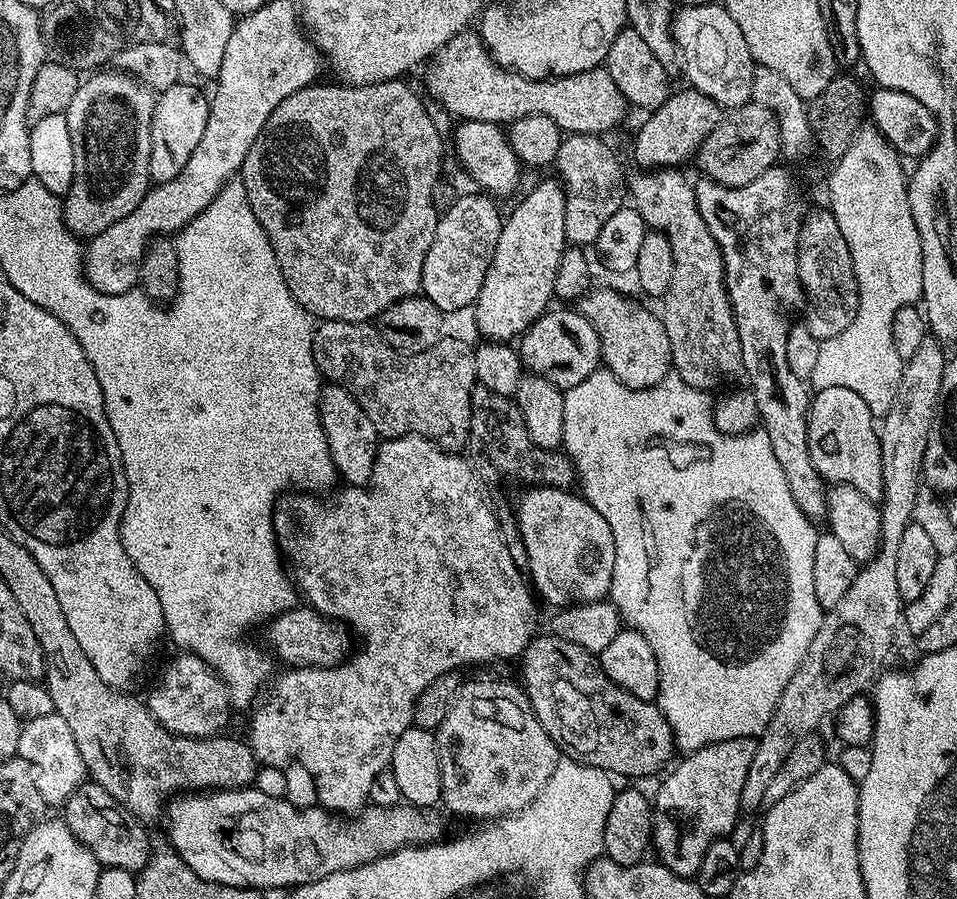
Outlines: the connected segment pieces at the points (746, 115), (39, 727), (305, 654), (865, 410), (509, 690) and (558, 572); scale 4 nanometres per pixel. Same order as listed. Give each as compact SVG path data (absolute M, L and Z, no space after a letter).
M749 102L740 108L733 108L710 130L710 134L696 151L694 164L701 168L707 179L734 186L746 186L754 182L767 168L781 159L780 127L776 115L766 106Z
M55 714L46 718L34 718L21 727L18 738L18 755L26 762L30 762L32 771L36 774L38 794L42 794L45 805L63 806L85 783L86 773L82 754L78 754L78 746L74 742L74 734L70 734L70 726L61 716Z
M297 606L275 616L268 621L266 631L271 655L277 661L285 660L285 665L297 668L332 668L335 664L343 664L354 648L354 636L347 624L329 620L307 606Z
M830 386L821 388L811 397L808 406L808 453L814 462L814 468L829 485L845 484L854 486L854 490L862 490L866 498L877 502L884 498L884 466L880 449L880 433L877 417L873 416L868 403L854 390L846 390L846 386Z
M472 680L468 684L467 681L467 683L461 687L460 693L456 695L456 701L450 710L450 714L446 714L442 726L435 729L435 734L438 754L440 755L440 773L442 774L440 799L443 807L448 807L456 816L488 816L484 818L503 818L506 816L513 816L515 812L522 811L526 806L530 806L530 802L534 802L534 798L538 798L542 786L546 786L546 782L550 782L550 774L554 774L554 766L557 760L561 759L562 756L559 747L550 738L550 734L546 734L542 722L538 722L538 718L534 714L534 710L528 701L528 695L525 694L523 687L516 682L507 684L504 680Z
M532 486L525 492L528 493L521 498L520 508L515 509L516 522L520 526L524 555L528 558L526 572L539 599L549 600L555 606L589 604L605 599L611 593L614 578L614 534L610 534L606 518L602 518L602 514L598 514L598 510L594 510L583 495L572 490Z

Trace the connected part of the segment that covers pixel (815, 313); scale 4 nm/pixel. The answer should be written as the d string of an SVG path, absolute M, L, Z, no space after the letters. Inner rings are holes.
M821 206L817 212L809 211L800 227L798 238L798 270L800 284L804 287L804 303L802 305L802 323L821 342L834 338L834 334L842 334L850 322L854 322L854 314L858 314L858 282L854 274L854 262L850 258L850 246L846 246L846 238L842 238L842 230L838 230L838 222L834 222L834 214L827 207Z

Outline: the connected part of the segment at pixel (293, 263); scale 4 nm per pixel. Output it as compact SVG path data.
M403 79L355 86L343 82L335 83L317 82L283 100L270 114L266 126L262 126L254 146L250 146L250 154L246 154L238 176L244 181L246 198L250 202L250 210L254 210L254 218L258 218L262 230L266 230L266 238L270 238L274 258L278 258L282 278L293 298L317 321L337 320L366 324L375 321L394 302L407 296L415 296L421 291L422 262L426 262L426 250L430 250L430 242L434 242L438 219L438 207L432 201L432 195L436 192L440 167L444 164L444 140L440 137L431 114L424 109L419 94L410 85L404 84Z

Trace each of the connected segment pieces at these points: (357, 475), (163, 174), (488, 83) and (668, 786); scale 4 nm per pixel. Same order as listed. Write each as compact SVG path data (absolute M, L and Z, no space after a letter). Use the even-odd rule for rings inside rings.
M325 383L320 390L320 421L322 430L326 430L326 446L330 446L330 458L343 483L348 486L364 486L371 481L378 437L374 422L370 422L366 410L342 386Z
M181 82L156 96L154 118L150 126L150 177L155 183L170 182L182 174L182 166L190 162L194 146L206 134L209 97L200 88Z
M475 31L459 32L446 46L442 46L427 65L424 84L428 92L448 112L460 116L461 121L481 120L507 126L518 118L542 114L550 118L561 133L580 135L607 134L630 112L627 98L614 86L607 67L582 70L578 74L553 76L550 80L528 80L517 72L503 68Z
M751 736L746 738L730 738L722 742L707 744L697 752L687 753L684 761L661 782L656 788L656 796L652 800L652 842L655 859L666 865L674 874L695 877L702 866L702 858L706 850L715 840L725 839L728 831L736 824L736 819L742 816L742 786L746 786L746 774L750 770L750 762L754 759L756 740Z

